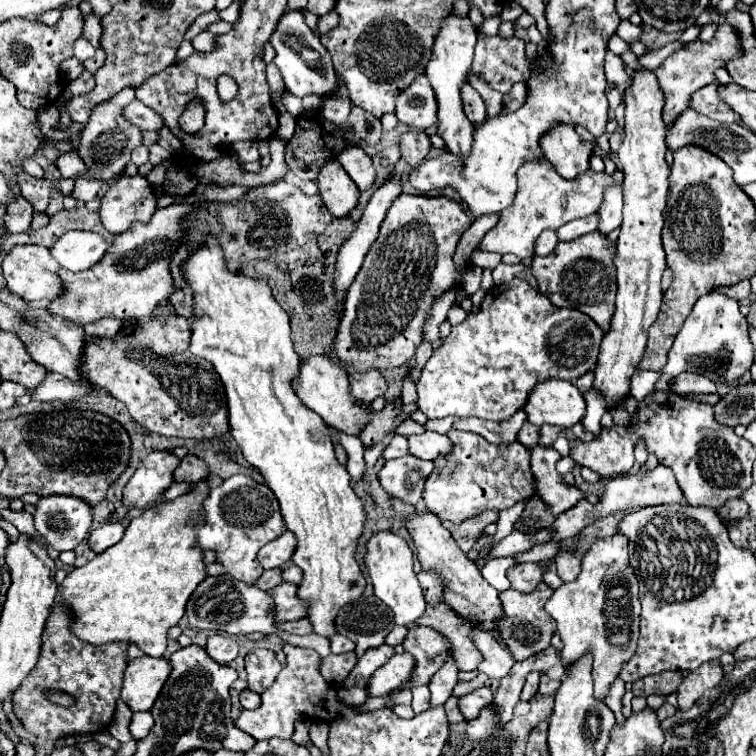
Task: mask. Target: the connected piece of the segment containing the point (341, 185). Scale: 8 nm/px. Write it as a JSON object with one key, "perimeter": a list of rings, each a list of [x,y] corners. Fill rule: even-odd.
{"perimeter":[[[338,161],[320,167],[316,185],[332,217],[346,217],[358,205],[360,191],[356,189],[356,185],[352,185],[352,179],[348,177],[348,173],[344,173],[344,167]]]}

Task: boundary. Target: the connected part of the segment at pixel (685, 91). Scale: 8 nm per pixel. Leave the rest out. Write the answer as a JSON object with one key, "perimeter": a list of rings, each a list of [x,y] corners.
{"perimeter":[[[720,23],[714,39],[710,43],[704,43],[704,41],[692,41],[688,43],[684,49],[672,53],[654,73],[658,77],[658,83],[660,83],[660,91],[664,93],[664,109],[662,109],[662,115],[664,115],[664,123],[666,127],[672,125],[672,121],[676,121],[676,117],[680,117],[680,113],[684,113],[684,109],[690,109],[688,101],[692,97],[694,91],[706,87],[708,83],[714,83],[714,71],[718,67],[724,67],[726,61],[734,59],[740,55],[740,41],[734,33],[734,29],[730,29],[728,23]]]}

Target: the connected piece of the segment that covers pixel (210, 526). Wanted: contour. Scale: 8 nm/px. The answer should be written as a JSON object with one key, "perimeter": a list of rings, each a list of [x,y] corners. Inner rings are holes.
{"perimeter":[[[232,475],[220,487],[210,489],[202,509],[202,513],[192,513],[188,521],[196,531],[196,545],[202,551],[214,551],[216,563],[220,563],[228,575],[248,585],[256,585],[264,573],[258,551],[284,533],[284,519],[280,517],[280,505],[272,489],[246,475]]]}

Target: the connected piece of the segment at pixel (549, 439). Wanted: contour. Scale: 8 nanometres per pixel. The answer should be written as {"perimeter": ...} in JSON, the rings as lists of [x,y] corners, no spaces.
{"perimeter":[[[544,425],[544,429],[540,429],[540,443],[546,445],[546,447],[550,447],[556,441],[556,435],[560,431],[566,431],[566,435],[568,435],[570,441],[574,439],[574,435],[570,433],[570,429],[560,429],[560,427],[552,427],[552,425]]]}

